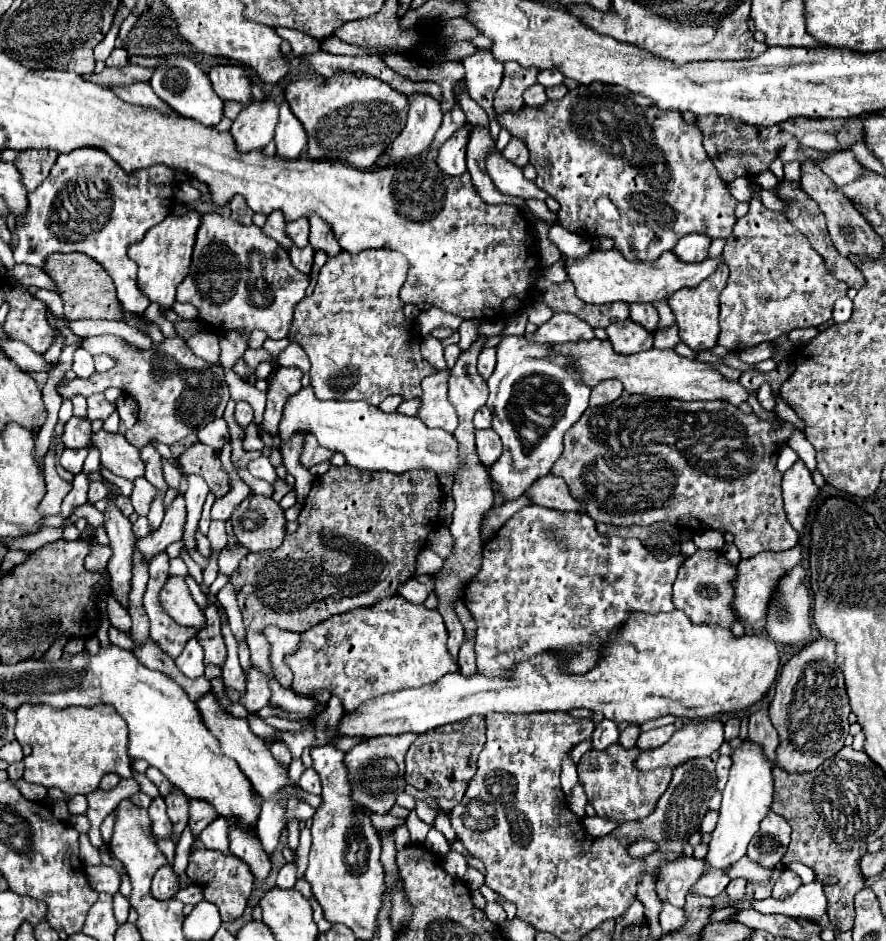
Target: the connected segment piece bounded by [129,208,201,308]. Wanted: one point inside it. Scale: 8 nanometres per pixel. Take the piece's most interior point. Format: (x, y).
(164, 256)

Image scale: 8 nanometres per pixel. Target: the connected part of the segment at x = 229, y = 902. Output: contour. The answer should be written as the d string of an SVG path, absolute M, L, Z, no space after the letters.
M195 850L189 856L189 866L187 866L187 876L191 878L193 884L203 888L203 900L215 904L219 908L219 914L223 922L233 922L241 918L245 912L247 900L253 890L253 876L249 870L239 870L241 862L235 860L235 856L223 856L221 852L215 850Z

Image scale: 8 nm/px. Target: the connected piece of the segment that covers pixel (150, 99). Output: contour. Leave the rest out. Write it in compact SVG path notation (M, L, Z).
M131 84L131 86L113 86L115 96L125 100L127 104L143 104L149 108L159 108L161 112L171 112L169 106L161 102L161 98L151 90L149 84Z

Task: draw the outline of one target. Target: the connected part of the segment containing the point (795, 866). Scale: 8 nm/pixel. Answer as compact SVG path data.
M791 862L789 868L795 870L795 872L801 876L801 882L803 882L803 884L809 884L809 882L815 880L815 872L811 872L811 870L809 870L807 866L803 866L801 862Z

